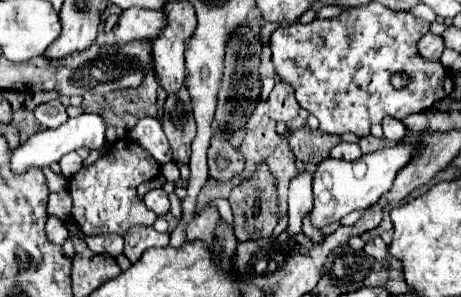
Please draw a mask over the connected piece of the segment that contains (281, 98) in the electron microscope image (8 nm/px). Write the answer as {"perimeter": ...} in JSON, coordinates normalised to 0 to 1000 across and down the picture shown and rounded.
{"perimeter":[[[603,276],[581,323],[581,391],[599,411],[633,411],[646,391],[646,343],[638,330],[638,303],[629,283]]]}

